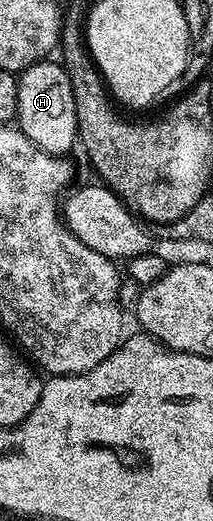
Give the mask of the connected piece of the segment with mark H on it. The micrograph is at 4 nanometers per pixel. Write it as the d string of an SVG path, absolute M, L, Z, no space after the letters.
M49 59L38 61L18 76L17 127L40 150L53 156L66 156L78 140L76 106L72 94L70 74L61 63L50 64Z

